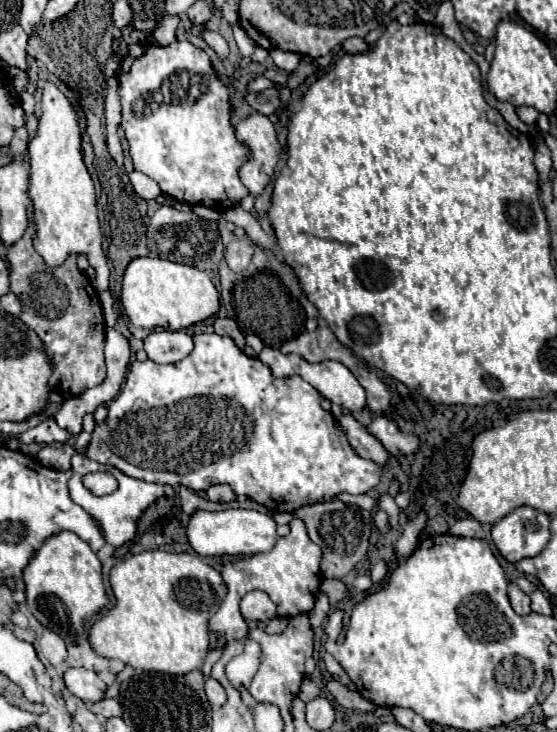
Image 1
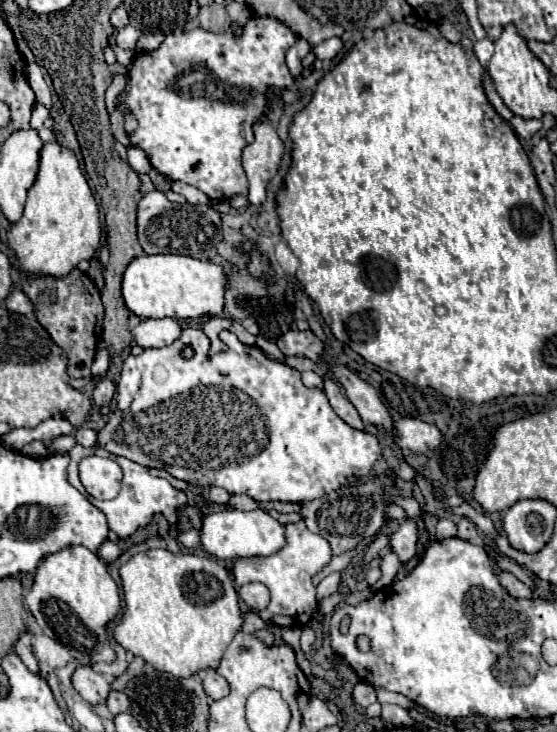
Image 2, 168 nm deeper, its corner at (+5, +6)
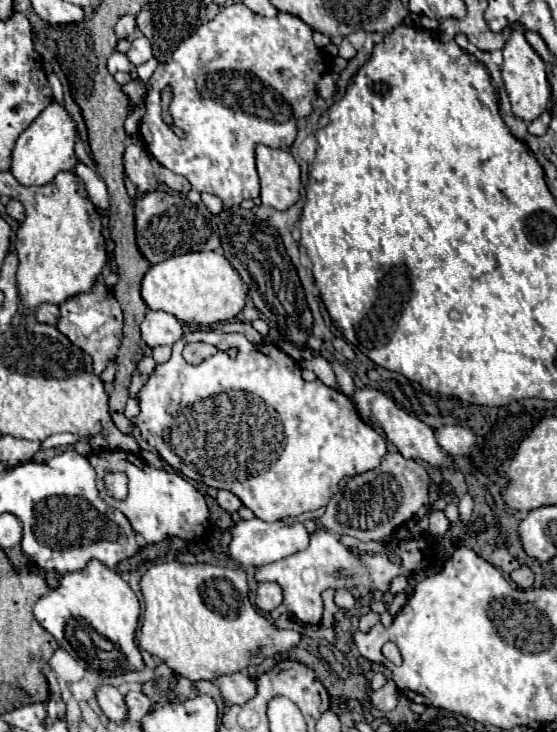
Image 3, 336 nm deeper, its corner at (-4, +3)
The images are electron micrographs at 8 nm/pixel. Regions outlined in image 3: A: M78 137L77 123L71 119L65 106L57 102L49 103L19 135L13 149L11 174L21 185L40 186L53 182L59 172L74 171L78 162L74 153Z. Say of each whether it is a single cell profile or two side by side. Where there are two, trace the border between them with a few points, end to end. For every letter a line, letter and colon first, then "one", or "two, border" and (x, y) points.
A: one

